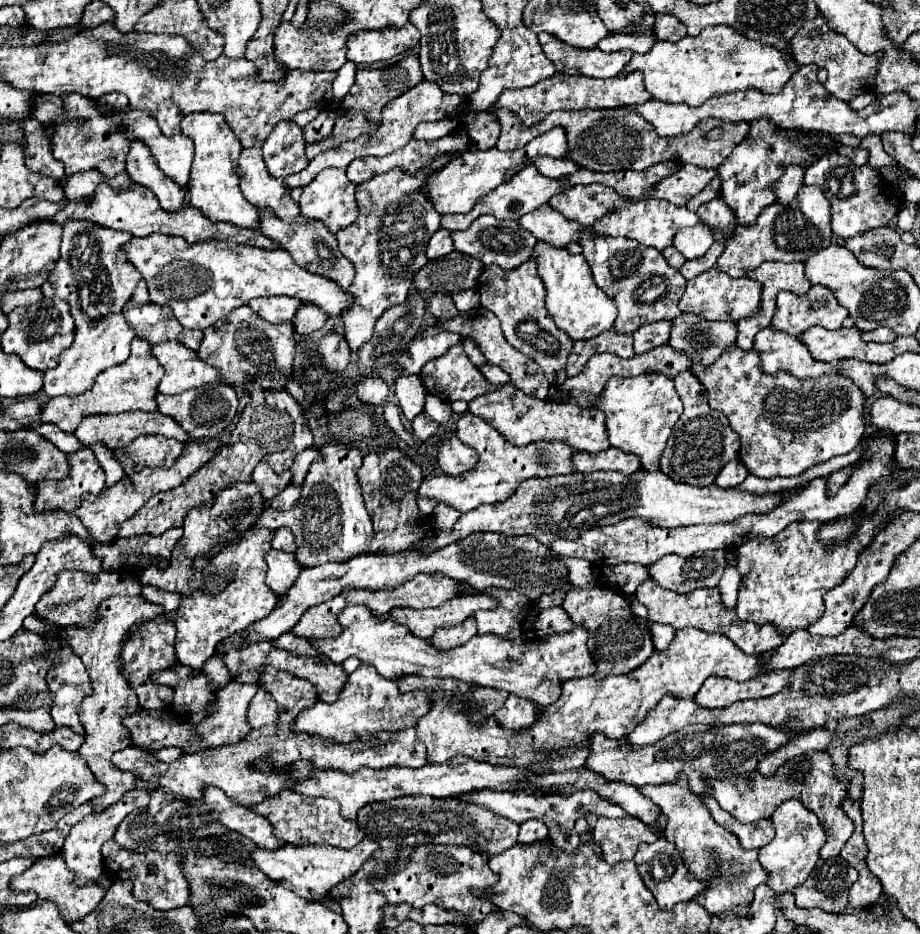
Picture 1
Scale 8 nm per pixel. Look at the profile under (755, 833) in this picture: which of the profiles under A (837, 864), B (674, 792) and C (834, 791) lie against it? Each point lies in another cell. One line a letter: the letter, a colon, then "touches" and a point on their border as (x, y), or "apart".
A: apart
B: touches (724, 827)
C: touches (732, 815)

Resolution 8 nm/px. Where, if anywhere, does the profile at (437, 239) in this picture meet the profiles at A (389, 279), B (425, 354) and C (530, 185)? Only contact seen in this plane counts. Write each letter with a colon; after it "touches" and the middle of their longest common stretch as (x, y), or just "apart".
A: touches (428, 242)
B: apart
C: touches (447, 229)

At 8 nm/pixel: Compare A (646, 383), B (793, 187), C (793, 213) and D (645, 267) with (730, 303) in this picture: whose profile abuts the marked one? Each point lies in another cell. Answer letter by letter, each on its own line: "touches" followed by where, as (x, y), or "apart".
A: apart
B: apart
C: touches (729, 273)
D: touches (680, 297)

